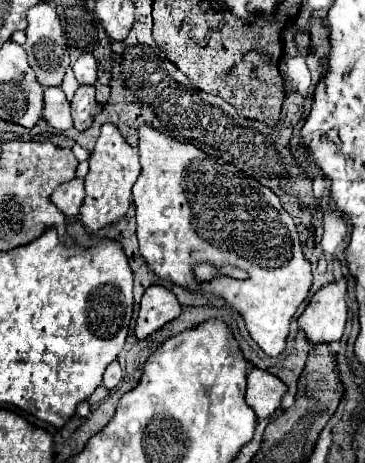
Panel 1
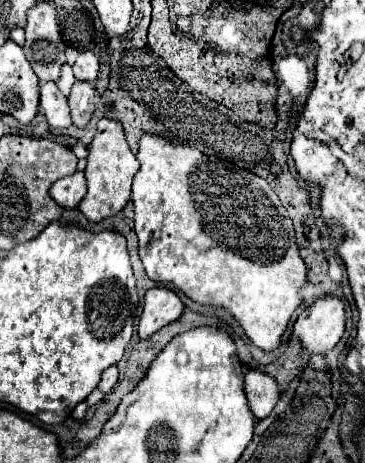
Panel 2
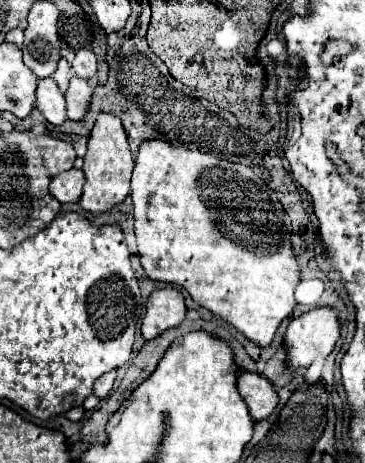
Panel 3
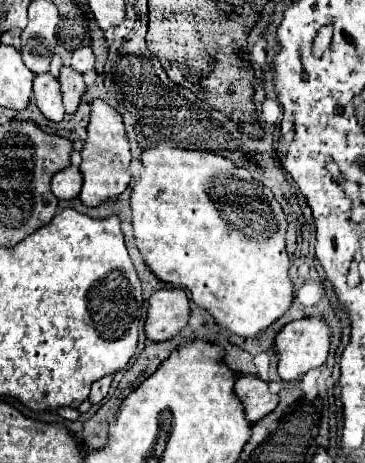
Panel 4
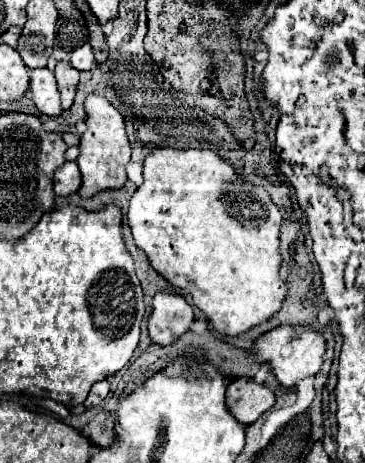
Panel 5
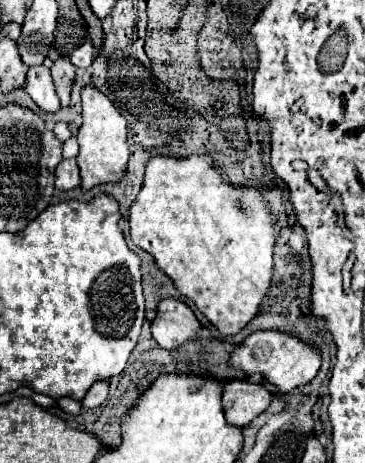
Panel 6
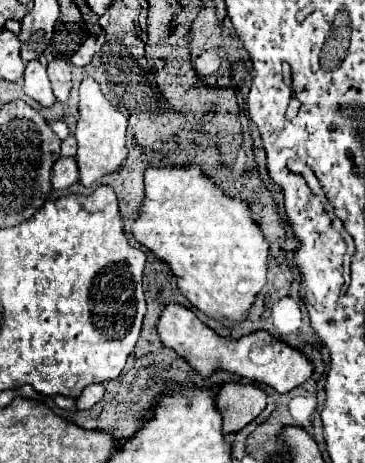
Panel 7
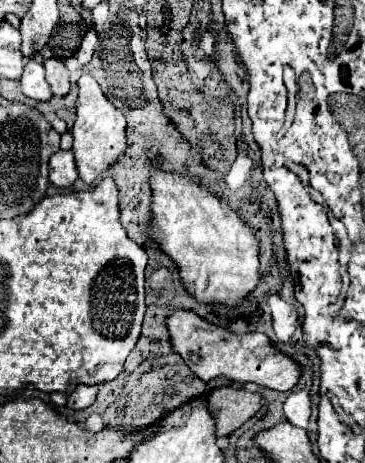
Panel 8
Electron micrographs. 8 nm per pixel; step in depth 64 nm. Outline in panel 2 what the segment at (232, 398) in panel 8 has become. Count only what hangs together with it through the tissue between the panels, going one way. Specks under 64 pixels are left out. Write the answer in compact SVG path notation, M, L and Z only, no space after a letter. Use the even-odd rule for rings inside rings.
M248 370L244 382L246 382L246 398L250 410L258 420L266 418L280 400L282 390L278 382L270 374L260 370Z

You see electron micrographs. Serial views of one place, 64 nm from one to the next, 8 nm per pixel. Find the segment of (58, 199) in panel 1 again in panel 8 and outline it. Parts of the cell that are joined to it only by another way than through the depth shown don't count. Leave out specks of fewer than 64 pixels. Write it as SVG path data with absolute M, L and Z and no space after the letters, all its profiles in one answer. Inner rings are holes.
M58 150L50 158L50 182L58 188L70 188L78 178L78 170L74 164L74 154Z

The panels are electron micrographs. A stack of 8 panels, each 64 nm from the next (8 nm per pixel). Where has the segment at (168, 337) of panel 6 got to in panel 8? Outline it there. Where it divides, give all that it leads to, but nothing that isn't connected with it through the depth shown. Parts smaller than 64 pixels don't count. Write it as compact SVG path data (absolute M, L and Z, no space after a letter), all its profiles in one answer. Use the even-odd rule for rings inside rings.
M174 310L166 320L166 330L172 348L182 356L188 368L202 380L212 380L216 376L226 376L240 384L256 384L278 392L288 392L296 386L302 368L284 352L280 352L266 334L248 332L232 334L224 328L208 324L204 318L188 310Z

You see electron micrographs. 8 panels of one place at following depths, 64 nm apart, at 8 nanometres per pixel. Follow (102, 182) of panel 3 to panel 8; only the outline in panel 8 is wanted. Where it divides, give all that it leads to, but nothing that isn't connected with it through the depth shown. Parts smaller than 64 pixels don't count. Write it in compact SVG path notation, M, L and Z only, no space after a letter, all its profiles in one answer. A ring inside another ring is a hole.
M80 78L78 80L78 108L76 108L76 122L72 128L74 136L74 158L80 178L86 184L92 184L108 166L112 166L124 152L126 152L126 118L124 114L104 96L98 82L94 78Z

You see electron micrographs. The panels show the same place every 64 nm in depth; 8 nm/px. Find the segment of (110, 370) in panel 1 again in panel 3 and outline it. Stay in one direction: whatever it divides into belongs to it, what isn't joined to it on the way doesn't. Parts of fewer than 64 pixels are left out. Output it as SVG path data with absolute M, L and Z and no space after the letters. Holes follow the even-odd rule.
M116 370L106 372L104 376L100 376L100 378L96 380L96 384L94 384L94 394L96 394L98 398L106 398L106 396L108 396L108 392L112 390L114 380L116 380Z

